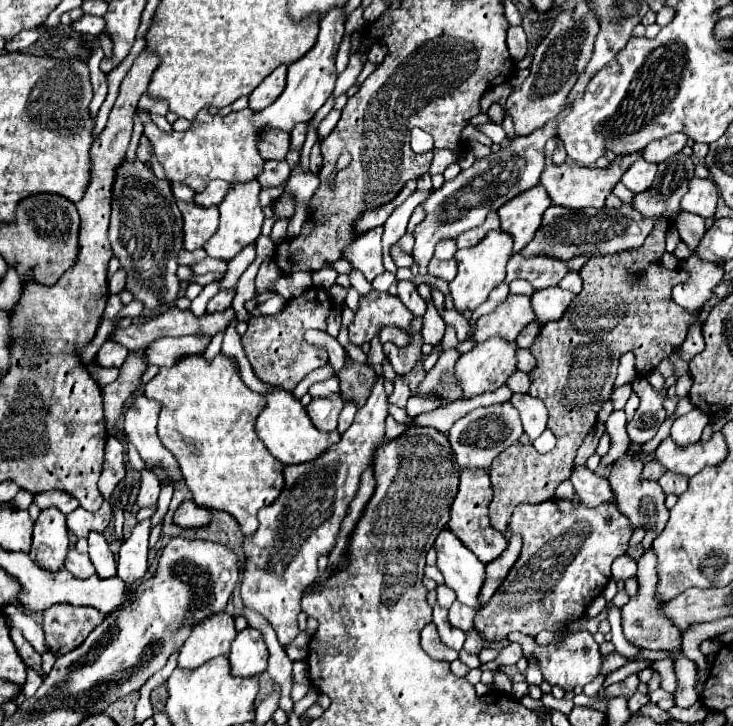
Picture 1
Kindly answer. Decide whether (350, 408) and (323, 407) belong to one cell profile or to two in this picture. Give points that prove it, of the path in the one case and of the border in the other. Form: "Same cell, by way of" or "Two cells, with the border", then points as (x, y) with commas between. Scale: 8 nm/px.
Two cells, with the border (337, 429), (339, 414), (340, 411), (344, 408), (345, 400)

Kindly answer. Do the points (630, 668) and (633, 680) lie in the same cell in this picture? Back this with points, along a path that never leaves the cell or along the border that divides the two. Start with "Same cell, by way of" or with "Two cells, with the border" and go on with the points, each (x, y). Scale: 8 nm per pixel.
Two cells, with the border (631, 675), (638, 674)

